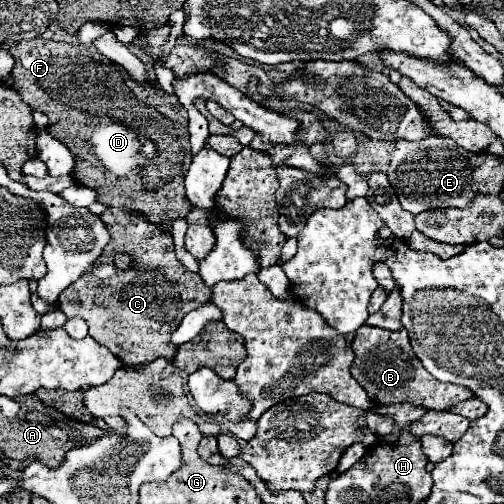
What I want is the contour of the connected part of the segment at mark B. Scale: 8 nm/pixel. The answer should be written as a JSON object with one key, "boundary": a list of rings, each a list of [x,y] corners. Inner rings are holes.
{"boundary":[[[363,324],[357,330],[355,340],[351,342],[355,352],[355,366],[351,366],[351,374],[357,378],[357,382],[367,390],[371,402],[389,406],[389,404],[415,404],[423,408],[433,410],[449,410],[455,404],[473,398],[473,392],[465,386],[457,384],[443,384],[437,382],[423,366],[421,360],[413,354],[409,336],[405,330],[391,332],[383,328],[375,328],[369,324]]]}

